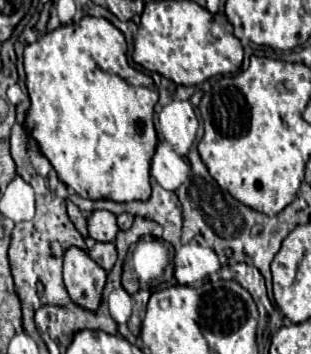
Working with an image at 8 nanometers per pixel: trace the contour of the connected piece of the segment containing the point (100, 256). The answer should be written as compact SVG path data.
M97 242L93 246L93 250L89 250L89 256L105 270L105 272L111 272L111 268L115 266L115 260L117 260L117 250L115 250L115 244L113 242Z

